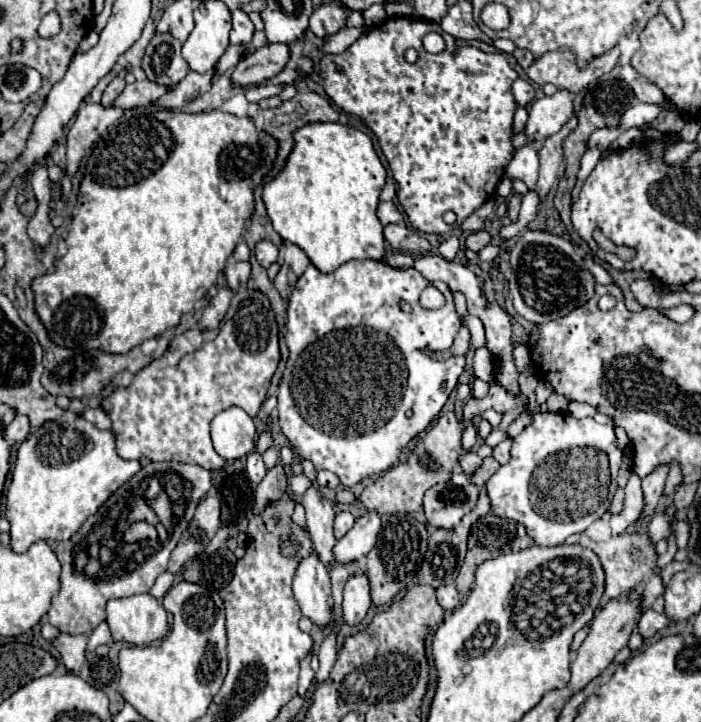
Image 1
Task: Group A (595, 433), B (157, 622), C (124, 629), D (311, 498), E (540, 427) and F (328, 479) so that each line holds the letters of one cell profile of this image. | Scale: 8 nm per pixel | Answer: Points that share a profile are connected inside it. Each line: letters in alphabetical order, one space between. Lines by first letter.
A E
B C
D
F

